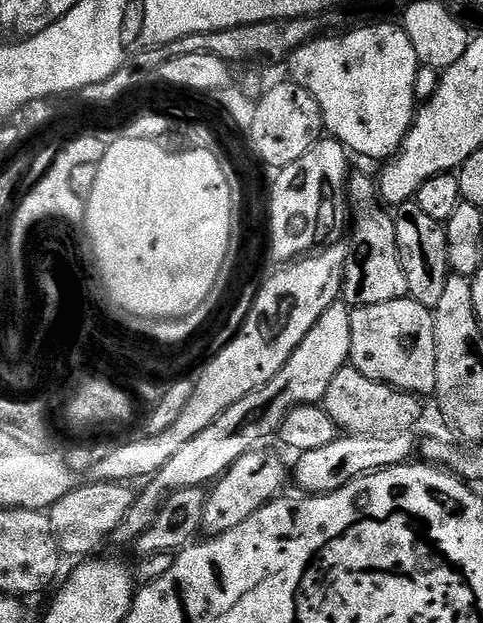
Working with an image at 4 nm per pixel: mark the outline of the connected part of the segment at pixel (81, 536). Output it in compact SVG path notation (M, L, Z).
M92 481L84 487L78 485L72 491L68 491L65 496L56 503L48 512L48 517L53 523L53 532L57 535L57 541L61 545L62 552L66 556L81 555L77 557L89 557L93 551L105 538L112 536L116 532L117 526L127 517L127 509L131 509L135 498L134 488L121 481Z

